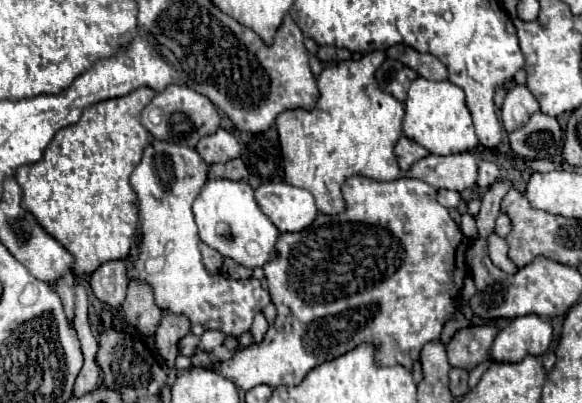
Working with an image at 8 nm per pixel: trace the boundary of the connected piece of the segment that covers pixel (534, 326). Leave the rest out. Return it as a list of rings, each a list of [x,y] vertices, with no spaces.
[[[538,315],[514,317],[510,325],[498,331],[492,347],[490,361],[494,363],[518,363],[526,355],[540,357],[546,353],[552,341],[552,325]]]

